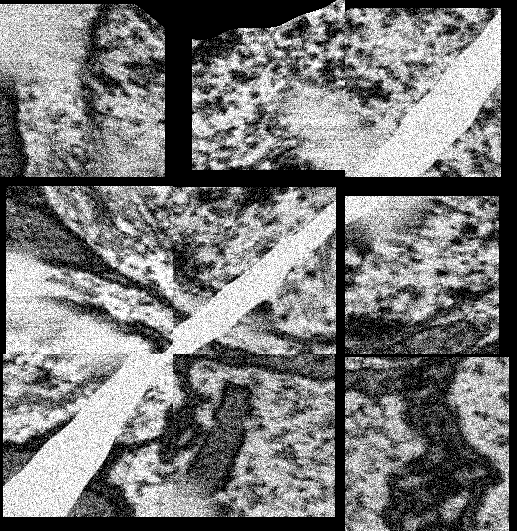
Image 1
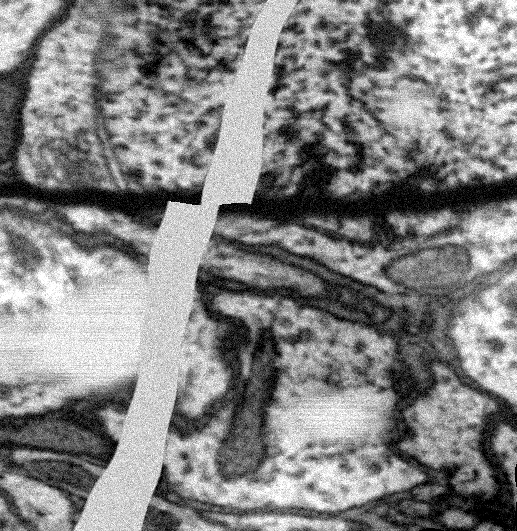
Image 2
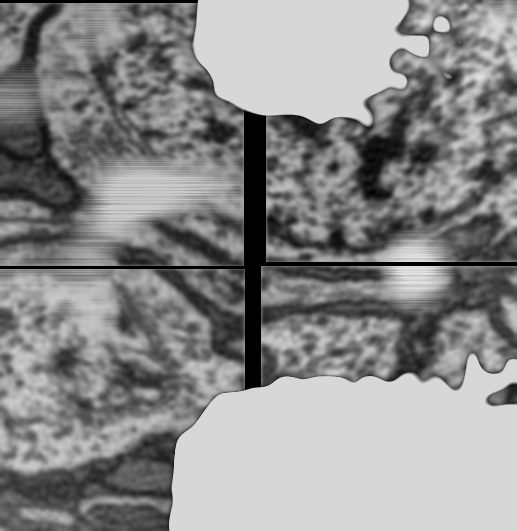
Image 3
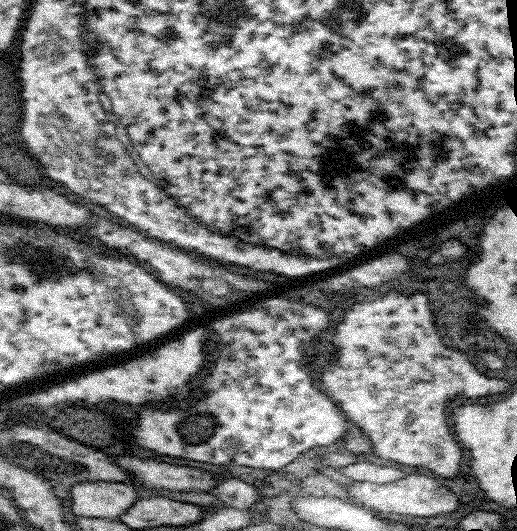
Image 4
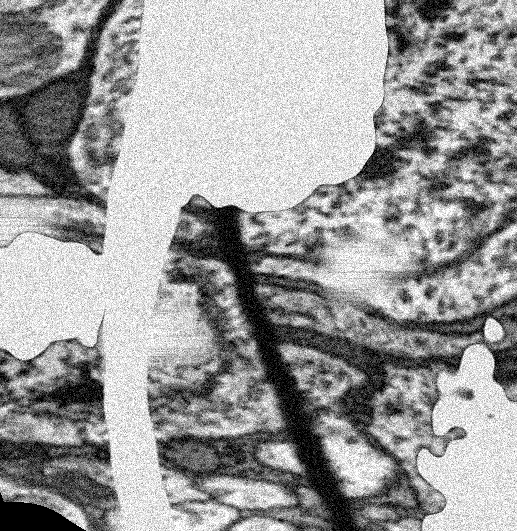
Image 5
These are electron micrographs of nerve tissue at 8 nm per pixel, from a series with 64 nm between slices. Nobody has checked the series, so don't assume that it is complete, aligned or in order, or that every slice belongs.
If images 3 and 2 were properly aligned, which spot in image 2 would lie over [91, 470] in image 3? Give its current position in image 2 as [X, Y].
[19, 425]

